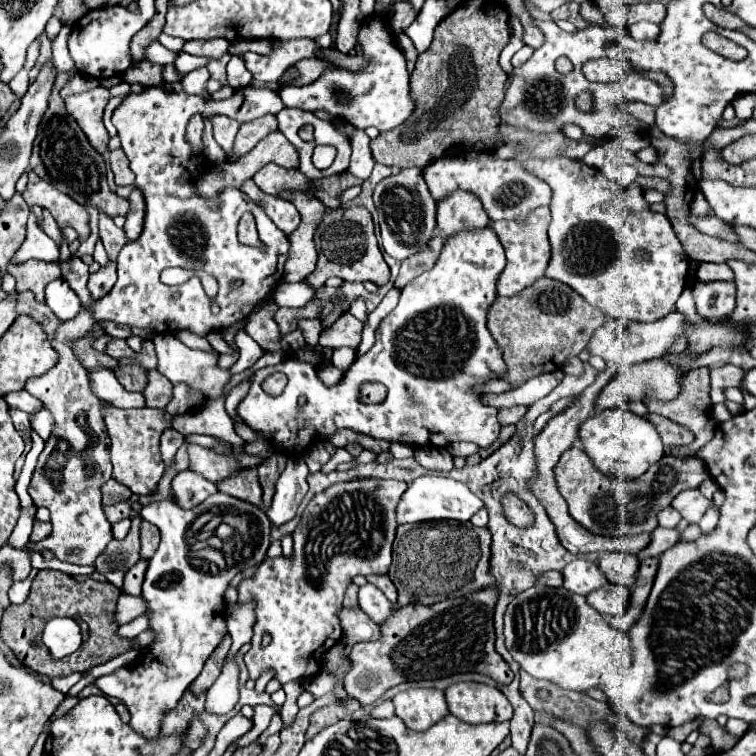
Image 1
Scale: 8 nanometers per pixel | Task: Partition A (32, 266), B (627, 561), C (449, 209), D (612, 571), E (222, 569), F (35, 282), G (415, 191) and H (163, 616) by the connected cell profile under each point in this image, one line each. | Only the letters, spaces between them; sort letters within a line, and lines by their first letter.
A F
B D
C
E H
G

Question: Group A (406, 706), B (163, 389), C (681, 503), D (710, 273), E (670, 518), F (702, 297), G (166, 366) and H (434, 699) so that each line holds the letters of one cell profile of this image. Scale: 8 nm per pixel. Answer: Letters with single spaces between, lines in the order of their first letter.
A H
B
C
D
E
F
G

